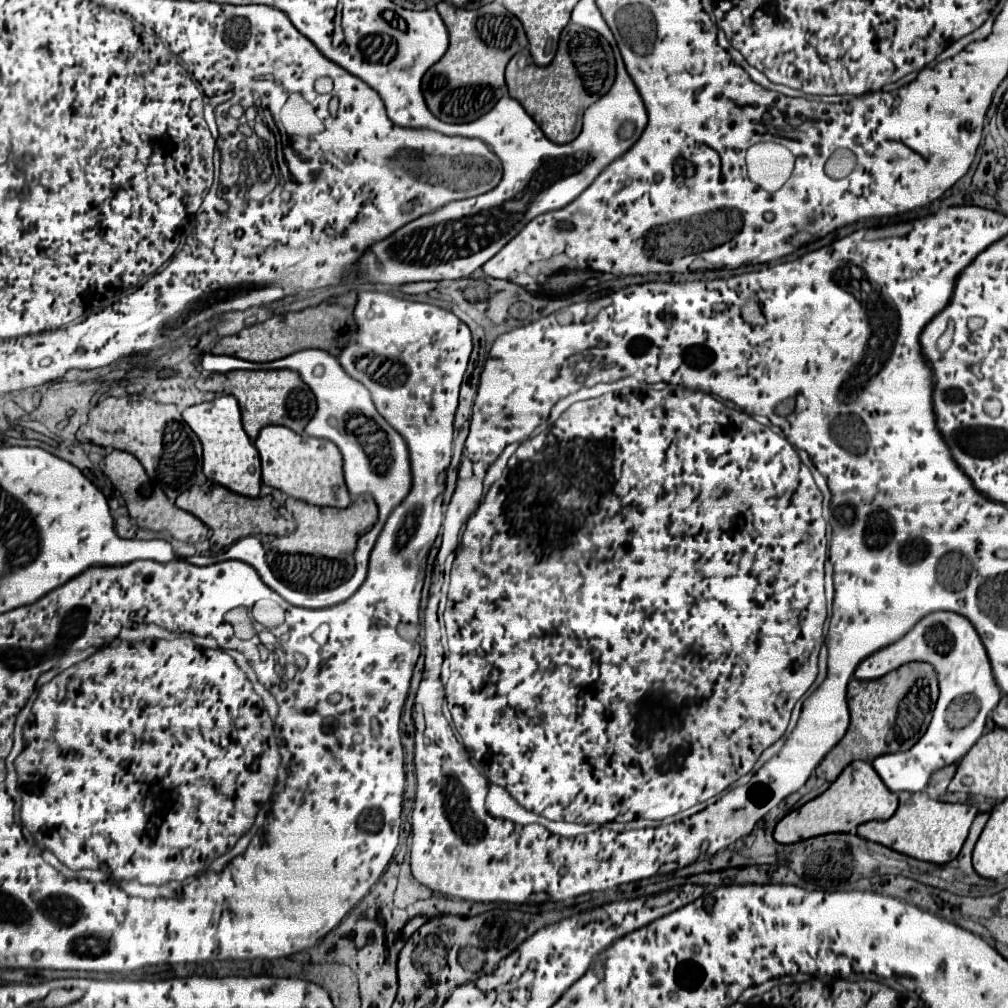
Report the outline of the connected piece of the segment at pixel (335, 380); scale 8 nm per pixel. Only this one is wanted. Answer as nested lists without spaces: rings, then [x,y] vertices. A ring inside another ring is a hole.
[[[301,350],[291,356],[267,364],[255,364],[257,370],[287,368],[301,374],[305,384],[317,398],[317,412],[307,424],[305,432],[315,438],[335,442],[345,460],[345,482],[351,494],[371,494],[375,502],[387,502],[387,516],[411,490],[411,462],[405,440],[389,426],[389,422],[375,410],[369,390],[353,380],[339,364],[339,360],[325,350]]]

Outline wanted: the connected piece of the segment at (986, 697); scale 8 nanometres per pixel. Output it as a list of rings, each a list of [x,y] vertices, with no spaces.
[[[953,612],[927,614],[901,640],[867,656],[857,666],[855,678],[859,680],[881,678],[887,672],[911,660],[923,660],[935,666],[939,674],[941,694],[927,732],[911,750],[897,754],[883,754],[873,760],[875,772],[881,776],[881,780],[891,792],[901,792],[901,790],[921,792],[929,784],[933,772],[951,764],[959,764],[959,760],[981,738],[987,714],[995,708],[995,704],[1001,698],[1001,692],[991,672],[987,650],[975,626],[961,614],[953,614]]]

